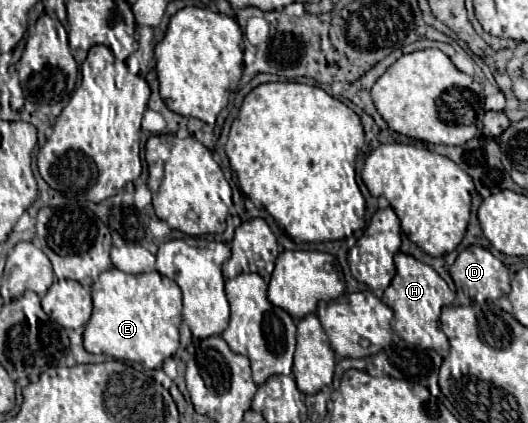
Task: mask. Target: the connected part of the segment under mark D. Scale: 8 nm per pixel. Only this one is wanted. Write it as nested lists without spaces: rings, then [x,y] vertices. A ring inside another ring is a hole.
[[[482,247],[464,249],[450,267],[450,275],[458,294],[471,302],[474,297],[476,303],[490,303],[510,293],[506,265]]]

